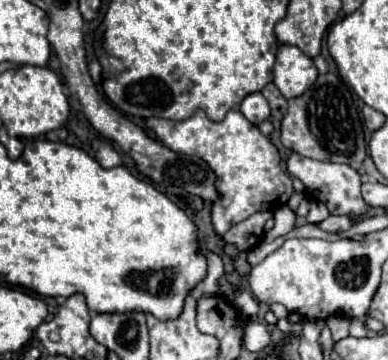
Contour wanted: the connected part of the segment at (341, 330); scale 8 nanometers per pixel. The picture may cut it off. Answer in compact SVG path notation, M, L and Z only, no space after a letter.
M332 315L332 319L326 319L330 331L332 331L332 341L338 343L340 339L346 339L348 337L348 325L350 325L350 319L344 319L340 315Z

